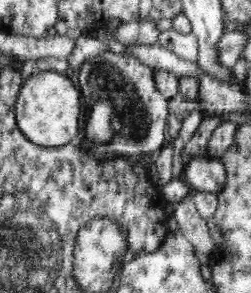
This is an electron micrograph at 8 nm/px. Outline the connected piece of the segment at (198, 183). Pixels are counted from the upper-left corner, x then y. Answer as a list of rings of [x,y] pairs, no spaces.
[[[198,157],[188,162],[188,176],[184,177],[194,191],[208,191],[219,194],[228,184],[228,171],[221,160]]]

